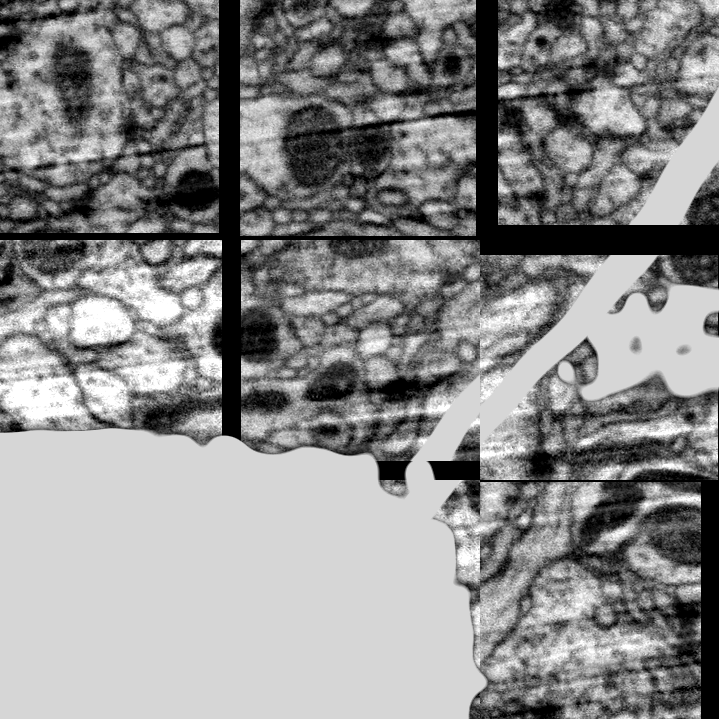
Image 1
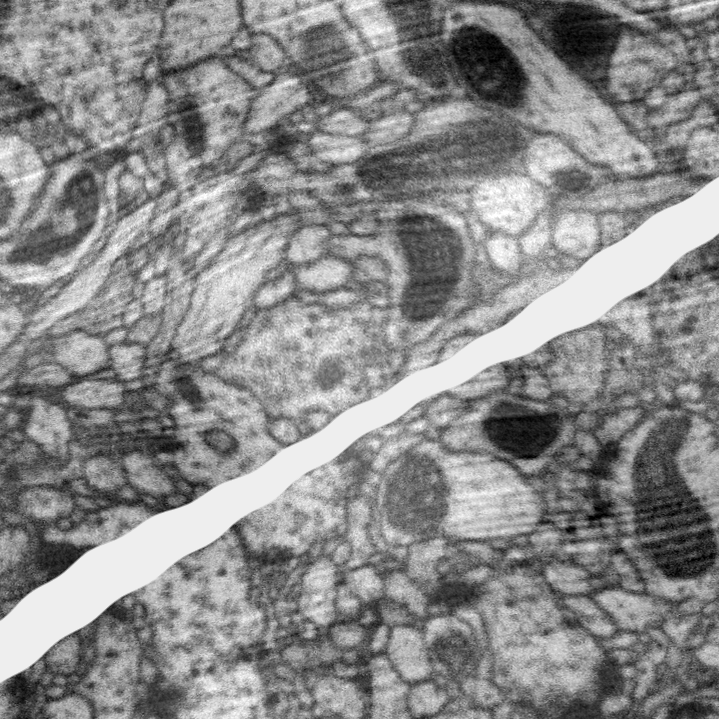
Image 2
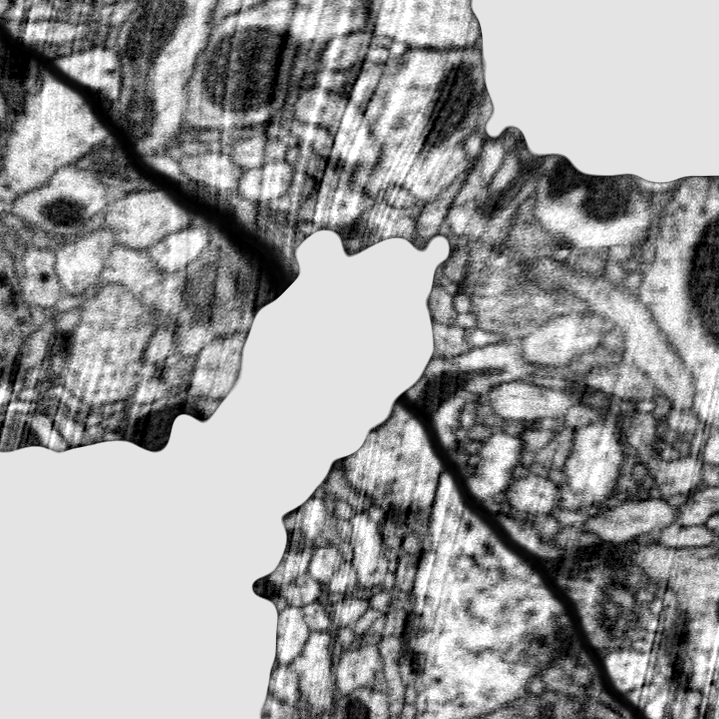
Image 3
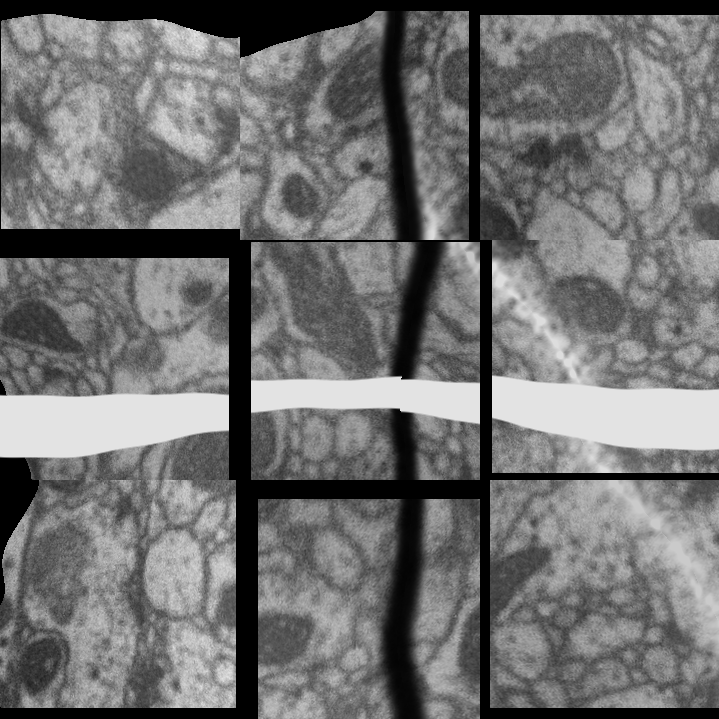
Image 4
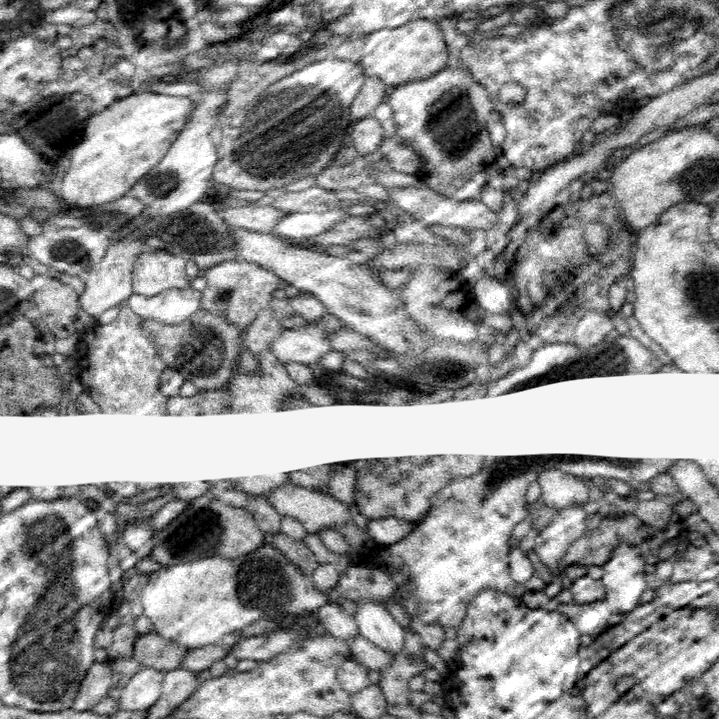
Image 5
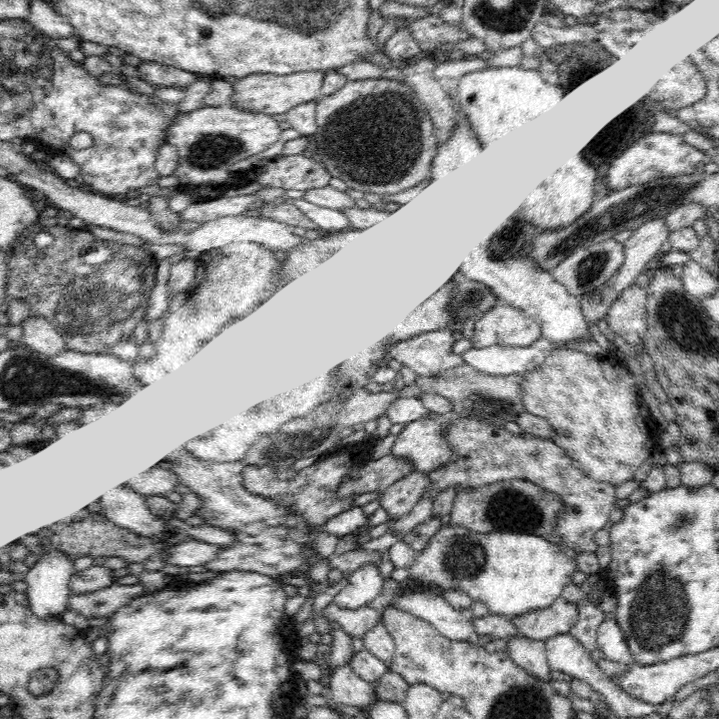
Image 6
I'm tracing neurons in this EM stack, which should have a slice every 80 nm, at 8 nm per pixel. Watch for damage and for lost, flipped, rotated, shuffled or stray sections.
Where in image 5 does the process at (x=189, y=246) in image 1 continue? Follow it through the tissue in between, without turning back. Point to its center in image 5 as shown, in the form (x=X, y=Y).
(x=255, y=401)

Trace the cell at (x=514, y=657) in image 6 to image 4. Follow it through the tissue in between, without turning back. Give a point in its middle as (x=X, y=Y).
(x=650, y=224)

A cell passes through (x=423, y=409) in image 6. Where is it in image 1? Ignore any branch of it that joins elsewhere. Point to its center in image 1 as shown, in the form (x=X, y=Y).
(x=385, y=308)

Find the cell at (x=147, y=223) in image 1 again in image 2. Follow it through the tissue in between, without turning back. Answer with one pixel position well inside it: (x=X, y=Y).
(x=579, y=358)

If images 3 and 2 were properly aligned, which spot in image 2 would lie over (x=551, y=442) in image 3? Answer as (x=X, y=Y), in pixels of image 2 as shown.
(x=86, y=429)

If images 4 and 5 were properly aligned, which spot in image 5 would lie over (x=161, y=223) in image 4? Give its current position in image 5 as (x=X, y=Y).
(x=92, y=131)

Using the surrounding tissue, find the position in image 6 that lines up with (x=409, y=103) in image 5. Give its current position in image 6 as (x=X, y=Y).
(x=259, y=134)

